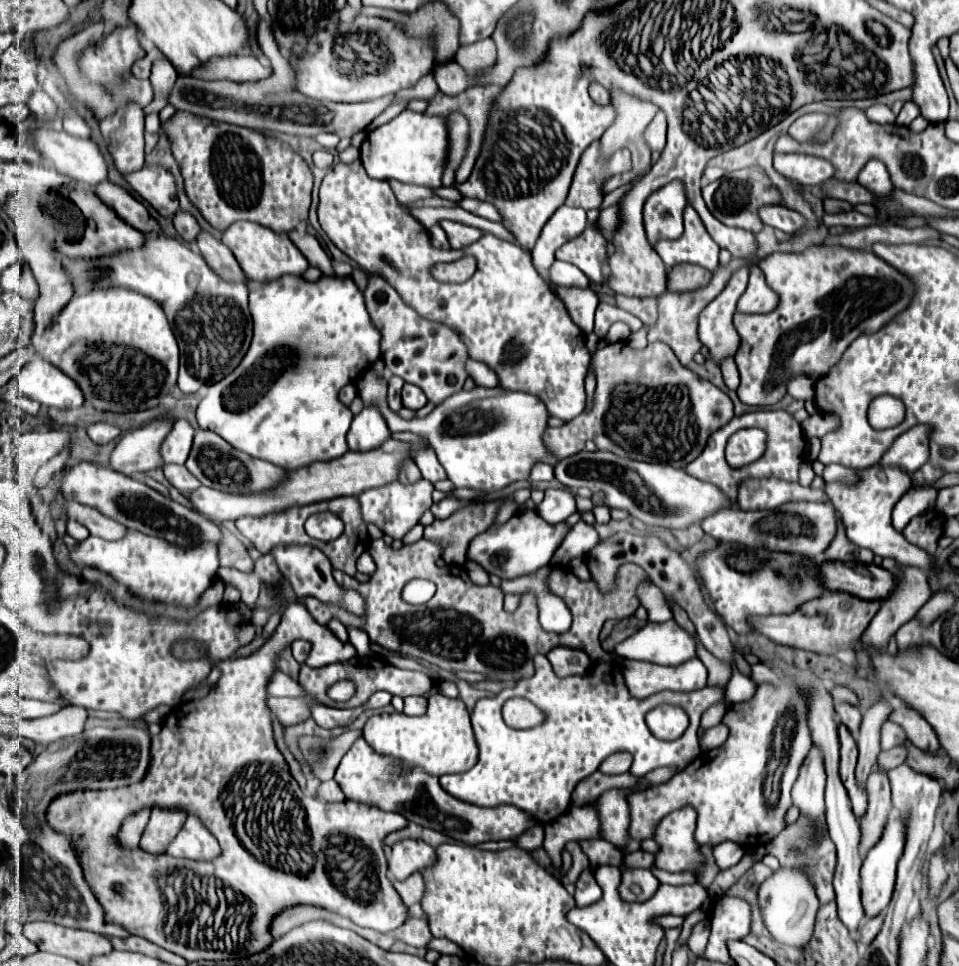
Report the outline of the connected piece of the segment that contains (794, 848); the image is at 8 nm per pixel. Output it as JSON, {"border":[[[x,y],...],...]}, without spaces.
{"border":[[[800,816],[788,830],[782,830],[762,850],[764,850],[764,854],[774,854],[780,860],[780,866],[806,870],[808,880],[816,888],[816,896],[818,896],[820,902],[834,900],[832,874],[834,874],[834,866],[836,866],[836,848],[832,844],[830,836],[824,834],[824,832],[820,832],[808,816]]]}

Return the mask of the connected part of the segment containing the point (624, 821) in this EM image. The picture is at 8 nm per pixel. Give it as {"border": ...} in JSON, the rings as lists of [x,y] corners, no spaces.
{"border":[[[608,790],[596,802],[602,822],[602,838],[612,842],[616,848],[622,848],[628,842],[628,804],[626,794],[630,790]]]}

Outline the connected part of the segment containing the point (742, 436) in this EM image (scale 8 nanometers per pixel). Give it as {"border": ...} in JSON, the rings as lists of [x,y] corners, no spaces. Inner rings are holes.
{"border":[[[744,428],[730,436],[726,460],[732,468],[742,468],[756,462],[766,448],[766,432],[760,428]]]}

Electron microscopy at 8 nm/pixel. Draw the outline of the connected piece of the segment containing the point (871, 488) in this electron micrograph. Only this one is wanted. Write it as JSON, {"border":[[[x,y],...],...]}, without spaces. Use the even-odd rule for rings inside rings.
{"border":[[[872,466],[868,470],[862,470],[860,482],[856,486],[842,488],[840,482],[832,483],[830,486],[826,486],[826,494],[828,494],[830,502],[836,506],[836,510],[840,512],[844,528],[846,528],[846,536],[852,544],[856,544],[858,548],[868,548],[876,556],[882,556],[882,558],[892,556],[898,560],[898,564],[916,566],[916,568],[928,572],[932,558],[928,554],[924,554],[922,548],[912,546],[908,540],[904,540],[904,536],[900,532],[896,532],[892,526],[892,510],[894,510],[896,502],[904,496],[904,492],[910,490],[910,486],[912,486],[910,476],[904,474],[902,470]]]}

